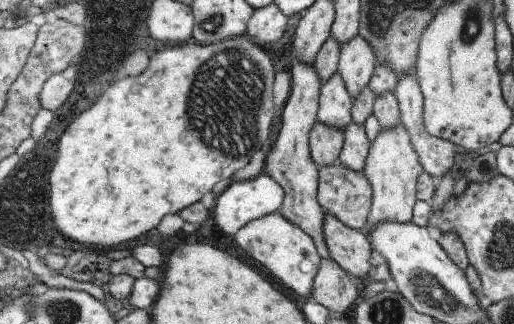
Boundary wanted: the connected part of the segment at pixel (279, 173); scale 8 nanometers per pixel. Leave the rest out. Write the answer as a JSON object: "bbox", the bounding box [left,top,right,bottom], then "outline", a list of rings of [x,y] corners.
{"bbox":[262,57,329,259],"outline":[[[292,57],[289,72],[289,93],[282,108],[280,129],[270,151],[265,153],[262,172],[266,172],[282,187],[283,201],[277,211],[310,236],[320,258],[328,259],[329,252],[321,231],[323,210],[316,200],[318,166],[313,163],[308,146],[308,133],[317,120],[321,80],[313,67],[313,62],[303,63],[300,59]]]}

